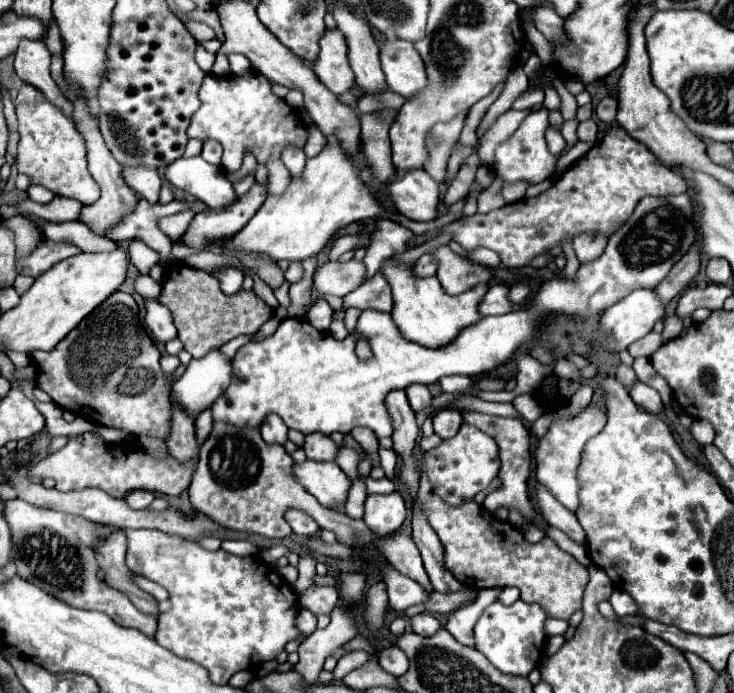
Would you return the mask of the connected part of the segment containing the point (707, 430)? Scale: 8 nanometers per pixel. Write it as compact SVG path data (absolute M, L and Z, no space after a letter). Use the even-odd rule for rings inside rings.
M694 421L690 425L690 433L692 437L700 443L700 445L706 445L706 443L712 443L714 441L714 429L710 427L710 423L706 421Z

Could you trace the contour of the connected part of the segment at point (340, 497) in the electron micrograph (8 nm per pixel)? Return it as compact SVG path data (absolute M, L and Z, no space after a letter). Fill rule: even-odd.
M304 461L294 465L294 479L312 493L318 503L326 509L338 511L348 497L352 481L344 475L344 471L334 463L318 463L318 461Z

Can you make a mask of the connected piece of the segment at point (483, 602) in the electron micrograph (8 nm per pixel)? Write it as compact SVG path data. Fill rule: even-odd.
M484 589L480 591L480 597L474 603L466 603L462 607L458 607L454 613L450 613L446 629L454 635L456 641L462 641L464 645L474 645L474 637L472 637L472 629L478 621L478 617L482 615L484 607L488 607L490 603L496 601L500 589Z

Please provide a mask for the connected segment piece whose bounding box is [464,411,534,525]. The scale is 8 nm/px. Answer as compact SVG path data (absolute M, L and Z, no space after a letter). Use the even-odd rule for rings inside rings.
M468 411L464 415L464 419L466 419L466 423L478 427L480 431L484 431L492 439L496 439L496 445L498 445L498 455L500 455L500 473L498 473L498 477L502 479L502 487L498 491L492 491L484 499L486 511L494 513L500 505L508 507L508 509L514 507L524 515L524 525L530 523L530 519L534 517L534 509L532 509L532 505L528 501L528 487L526 487L526 481L530 477L530 431L522 423L522 419L494 417L494 415L476 413L476 411Z

